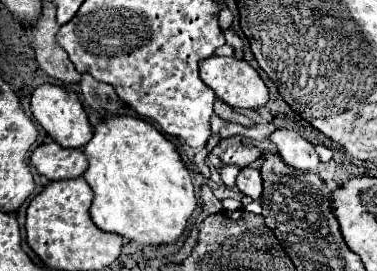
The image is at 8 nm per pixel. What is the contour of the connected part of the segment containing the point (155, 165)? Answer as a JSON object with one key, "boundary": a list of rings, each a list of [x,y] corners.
{"boundary":[[[128,115],[102,119],[84,155],[90,167],[82,177],[94,191],[90,217],[102,231],[118,233],[138,245],[174,243],[182,235],[196,207],[194,187],[176,145],[150,121]]]}

